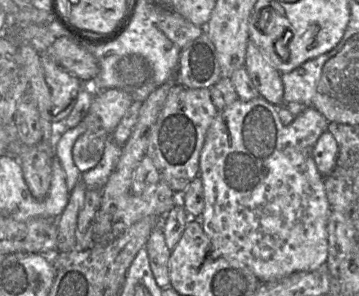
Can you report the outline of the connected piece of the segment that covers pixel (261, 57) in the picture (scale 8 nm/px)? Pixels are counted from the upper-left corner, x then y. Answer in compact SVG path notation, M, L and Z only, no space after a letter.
M249 41L247 45L245 68L259 91L260 97L275 106L284 106L282 74L252 41Z

